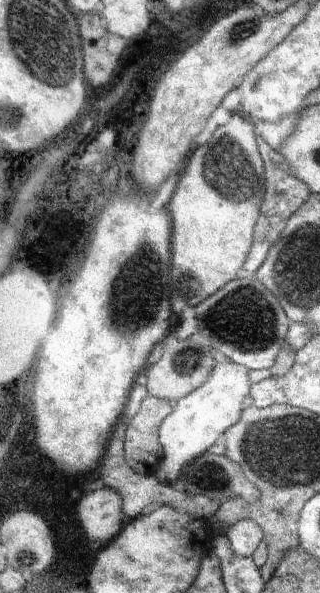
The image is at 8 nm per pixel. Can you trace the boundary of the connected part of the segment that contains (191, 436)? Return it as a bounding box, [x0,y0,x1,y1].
[154,358,253,483]

